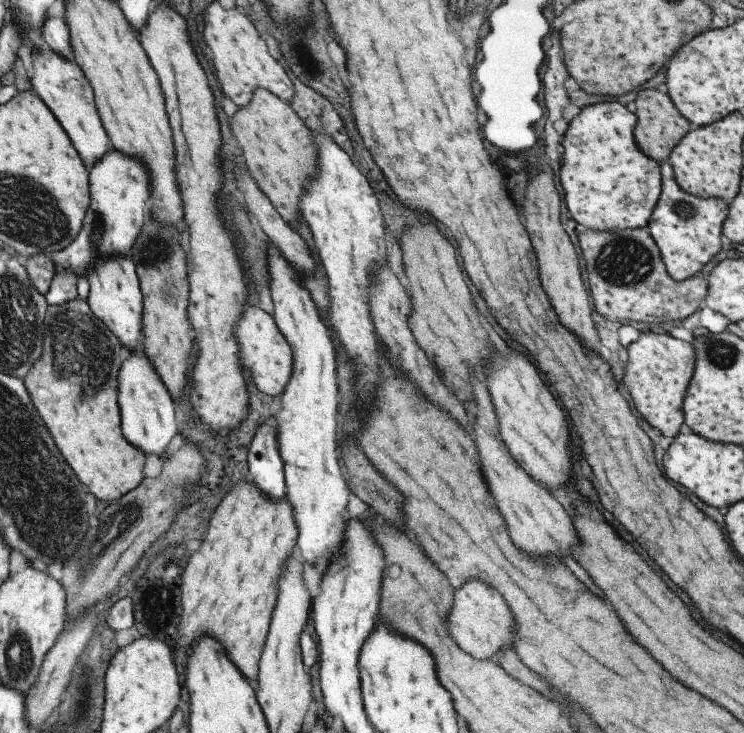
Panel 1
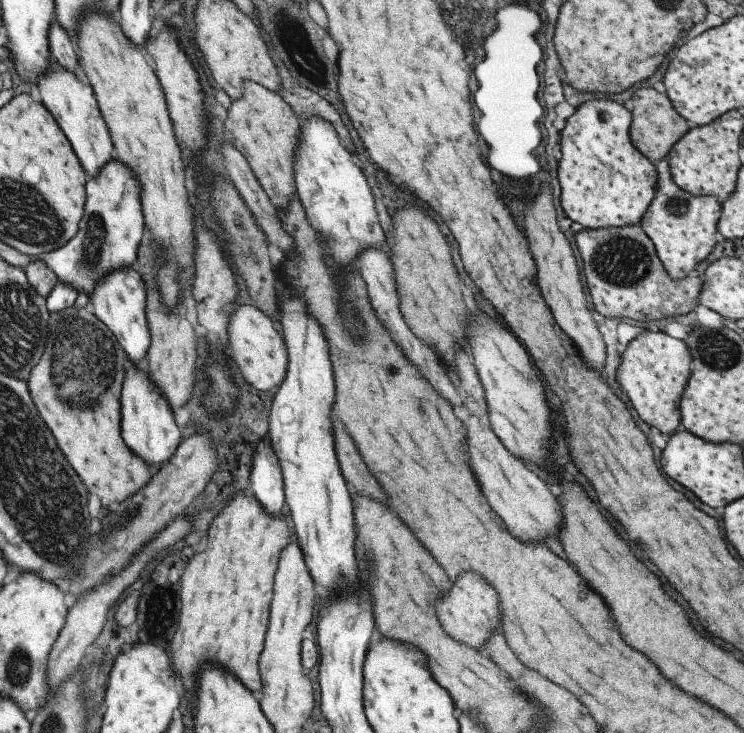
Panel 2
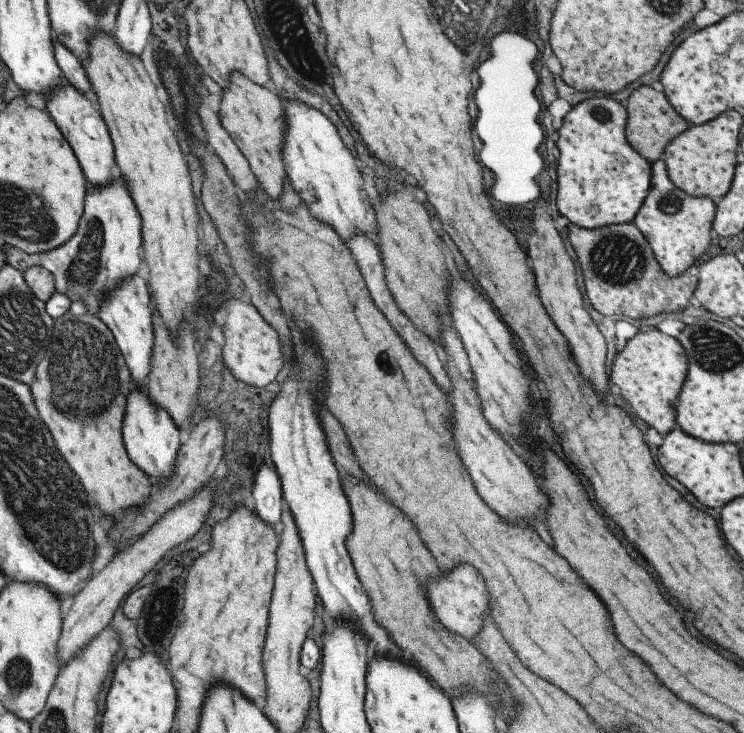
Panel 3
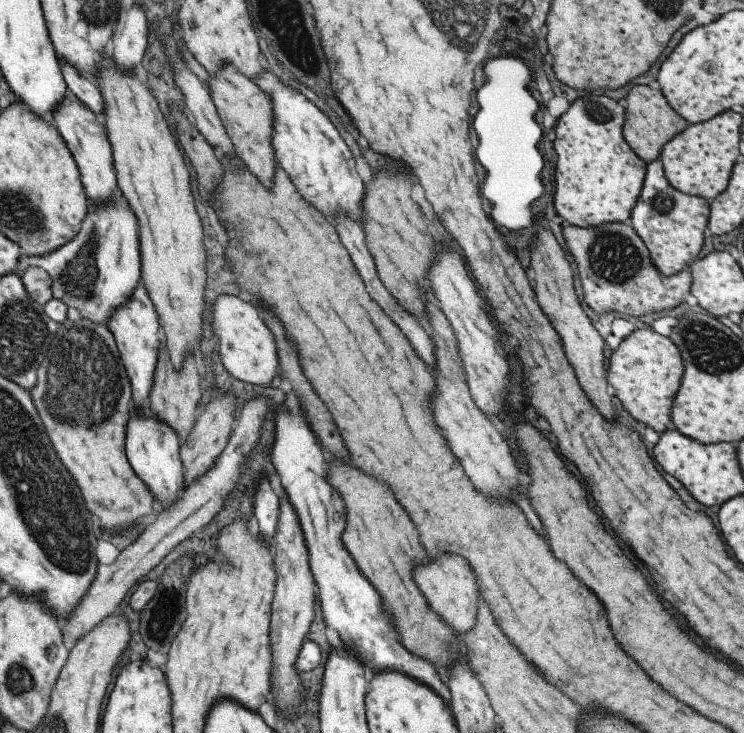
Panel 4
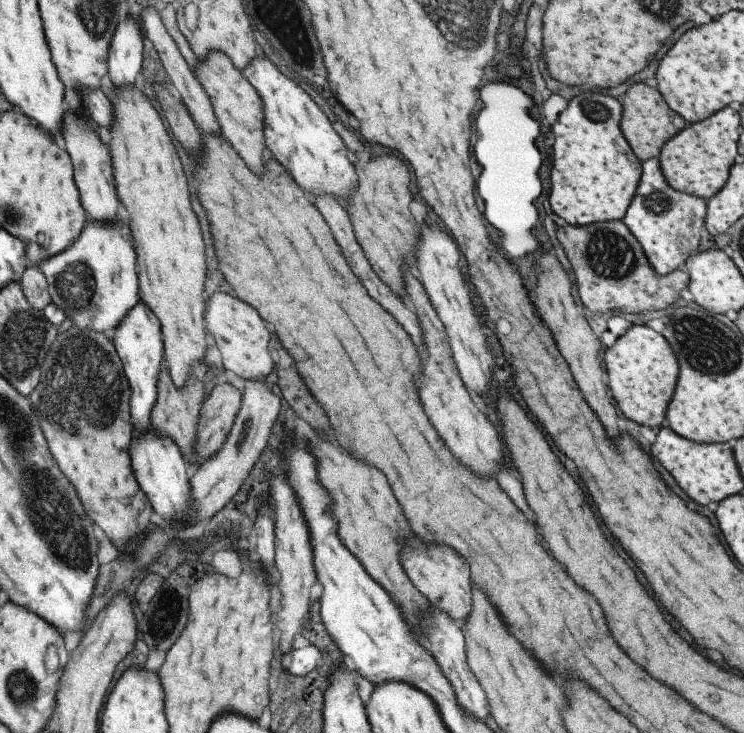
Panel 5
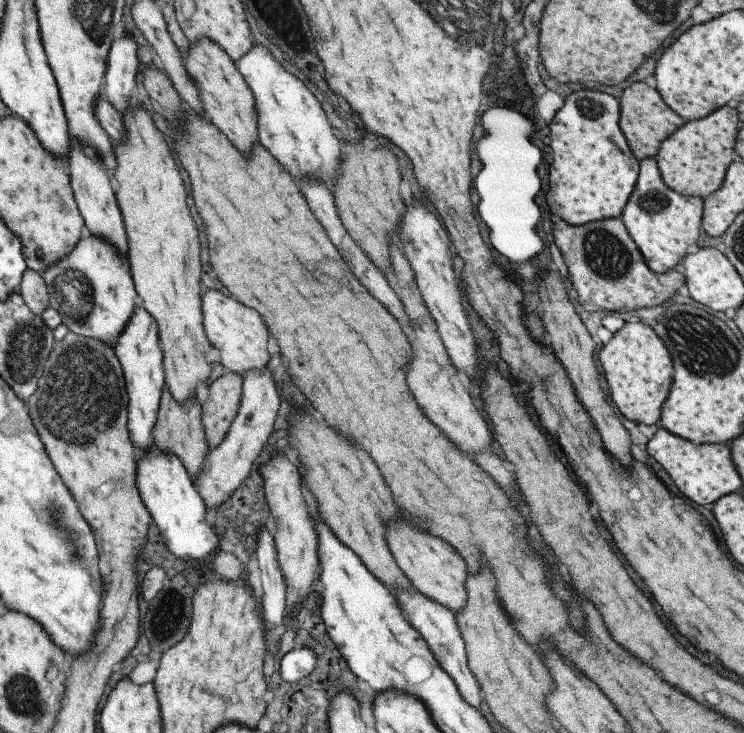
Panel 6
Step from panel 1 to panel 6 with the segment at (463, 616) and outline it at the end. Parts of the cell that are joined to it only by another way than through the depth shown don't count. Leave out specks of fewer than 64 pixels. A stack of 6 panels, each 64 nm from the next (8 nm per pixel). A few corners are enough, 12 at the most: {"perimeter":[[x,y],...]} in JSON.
{"perimeter":[[387,526],[387,546],[415,590],[453,614],[465,562],[443,540]]}

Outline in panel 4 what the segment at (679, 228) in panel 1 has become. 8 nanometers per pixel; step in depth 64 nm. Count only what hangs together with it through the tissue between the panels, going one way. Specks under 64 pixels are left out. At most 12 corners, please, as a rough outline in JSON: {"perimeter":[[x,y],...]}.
{"perimeter":[[646,163],[628,224],[671,276],[697,257],[709,201]]}

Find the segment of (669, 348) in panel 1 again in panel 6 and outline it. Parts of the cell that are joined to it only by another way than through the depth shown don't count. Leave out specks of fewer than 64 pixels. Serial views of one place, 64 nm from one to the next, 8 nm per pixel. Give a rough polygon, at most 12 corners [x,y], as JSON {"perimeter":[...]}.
{"perimeter":[[625,323],[602,346],[618,412],[657,424],[673,372],[657,333]]}

